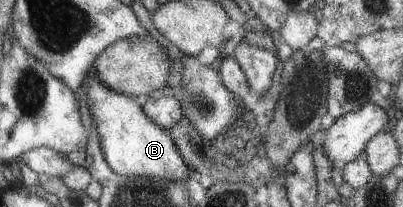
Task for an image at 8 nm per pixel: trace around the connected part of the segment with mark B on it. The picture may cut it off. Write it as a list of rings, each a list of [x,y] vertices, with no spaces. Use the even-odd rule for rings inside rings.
[[[92,72],[85,81],[86,98],[93,121],[99,130],[101,145],[112,170],[124,176],[155,178],[166,182],[188,181],[188,165],[182,158],[170,130],[154,124],[140,99],[114,92]]]

